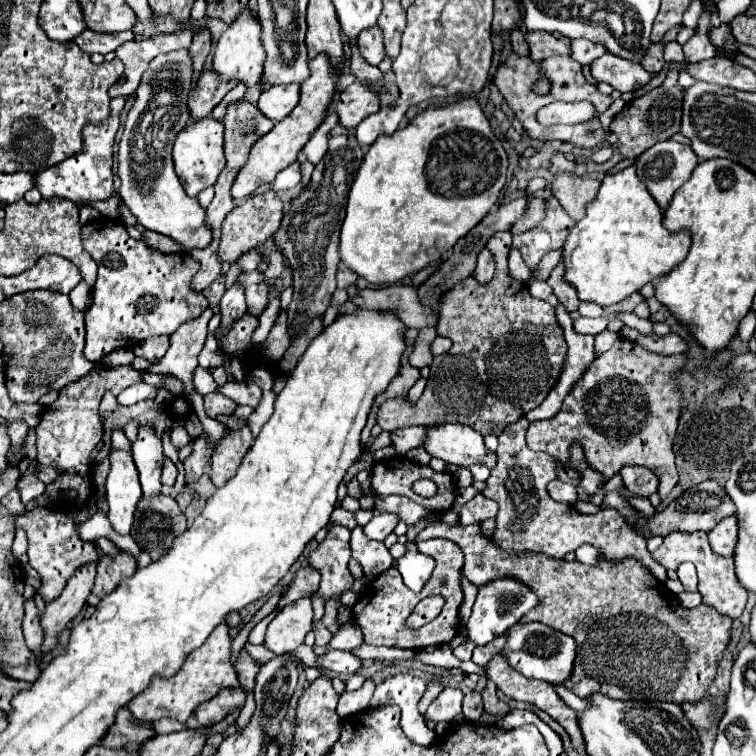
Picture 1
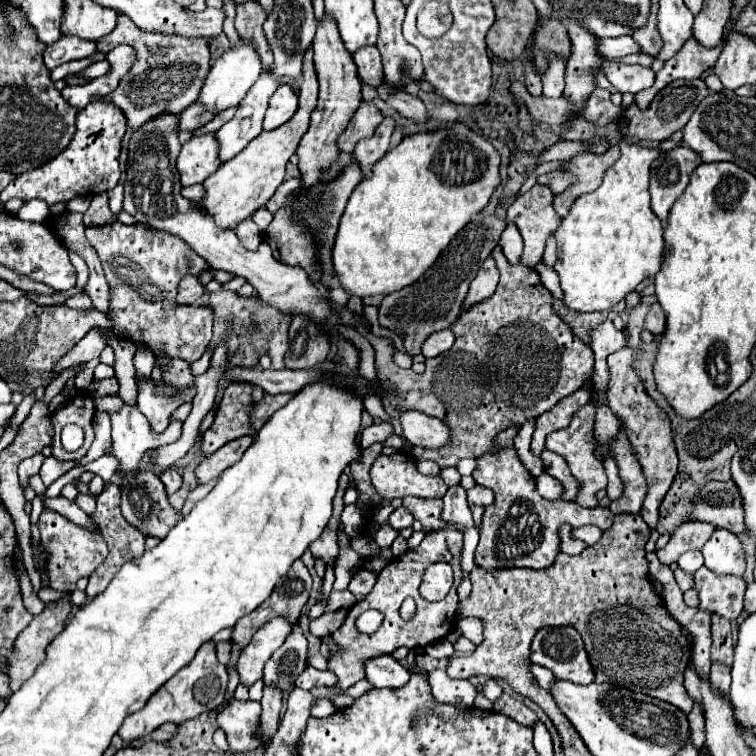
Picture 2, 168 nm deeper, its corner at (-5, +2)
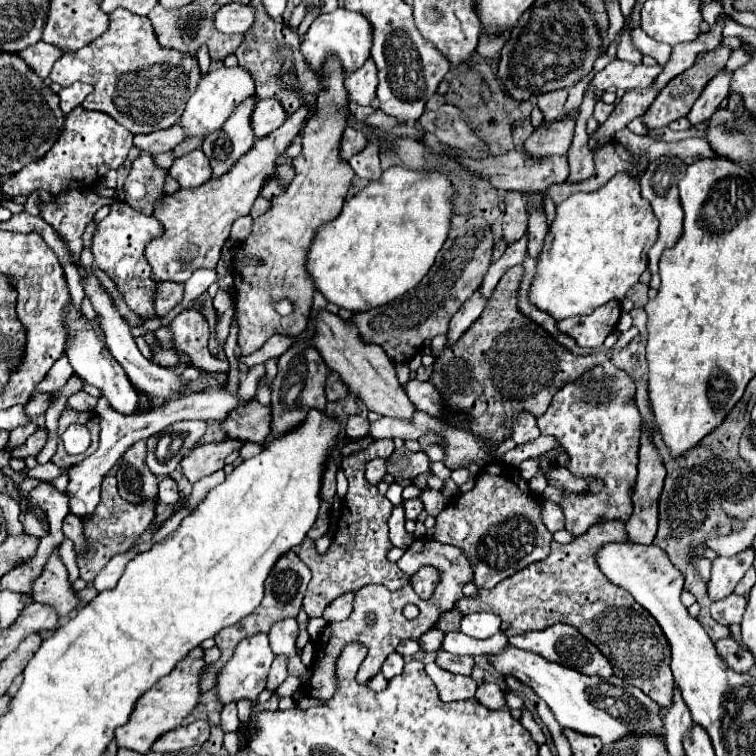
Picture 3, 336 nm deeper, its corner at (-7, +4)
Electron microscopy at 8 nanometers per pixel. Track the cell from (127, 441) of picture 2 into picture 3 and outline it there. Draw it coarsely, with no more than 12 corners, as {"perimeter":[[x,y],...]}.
{"perimeter":[[71,306],[69,362],[113,410],[137,414],[139,394]]}

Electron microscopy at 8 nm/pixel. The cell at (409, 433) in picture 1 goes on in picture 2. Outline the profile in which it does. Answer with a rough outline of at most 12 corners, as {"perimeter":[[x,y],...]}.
{"perimeter":[[387,422],[361,430],[359,446],[365,450],[393,434]]}

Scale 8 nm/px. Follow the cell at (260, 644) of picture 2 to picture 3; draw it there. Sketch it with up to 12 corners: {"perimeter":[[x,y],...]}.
{"perimeter":[[267,634],[239,642],[219,670],[223,704],[257,700],[271,668]]}

